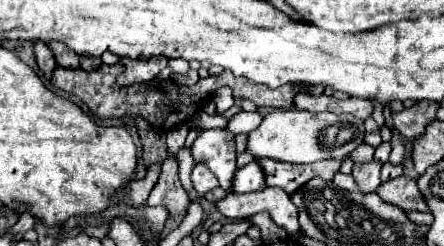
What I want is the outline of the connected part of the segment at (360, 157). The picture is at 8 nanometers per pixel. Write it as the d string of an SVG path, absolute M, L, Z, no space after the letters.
M361 144L361 146L357 146L357 150L353 150L353 154L349 154L347 158L351 158L355 164L371 162L371 160L373 160L373 152L375 152L373 146L369 146L369 144Z

